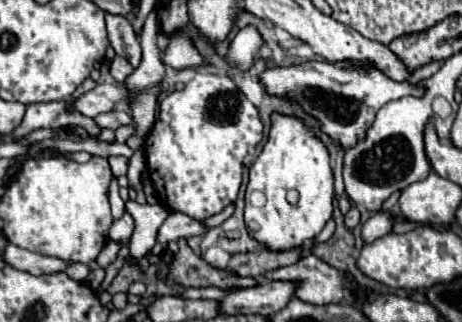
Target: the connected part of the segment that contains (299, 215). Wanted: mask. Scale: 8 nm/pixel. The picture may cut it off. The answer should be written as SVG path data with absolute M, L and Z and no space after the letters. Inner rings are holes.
M273 112L267 144L263 146L263 152L249 168L249 184L247 184L247 194L245 194L245 224L247 224L249 234L271 250L289 250L289 248L301 246L303 240L315 238L323 230L323 226L327 224L327 220L333 214L331 202L333 202L333 172L331 172L331 164L329 164L327 146L315 136L315 132L299 116L287 116L287 114ZM289 190L299 192L297 204L287 202L285 194ZM255 192L261 192L265 196L263 206L255 206L251 202L251 196Z

